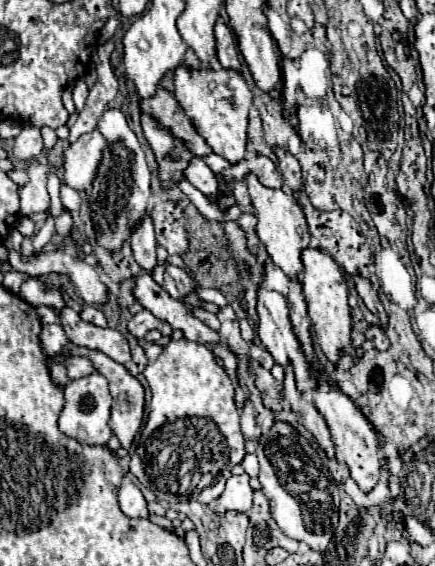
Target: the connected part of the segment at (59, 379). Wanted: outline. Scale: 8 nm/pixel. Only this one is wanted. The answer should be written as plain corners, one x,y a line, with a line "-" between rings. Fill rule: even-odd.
64,354
54,356
54,358
52,358
52,370
50,370
52,382
54,382
56,386
60,386
60,388
64,388
64,386
70,382
70,378
66,376
66,370
64,370
64,360
66,360

